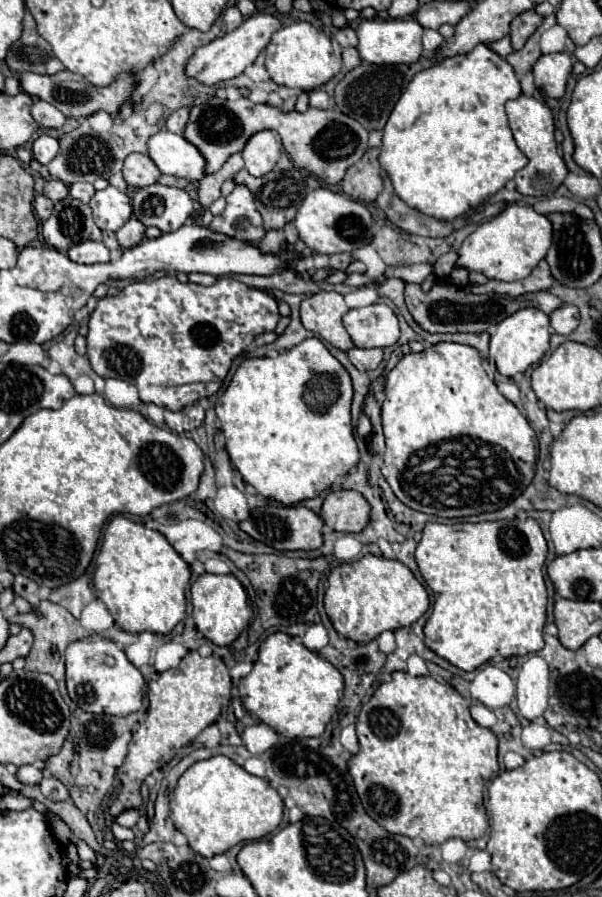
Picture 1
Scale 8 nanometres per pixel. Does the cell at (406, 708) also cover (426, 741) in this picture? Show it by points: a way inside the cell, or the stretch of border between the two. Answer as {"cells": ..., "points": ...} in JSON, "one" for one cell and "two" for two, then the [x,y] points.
{"cells":"one","points":[[416,724]]}

